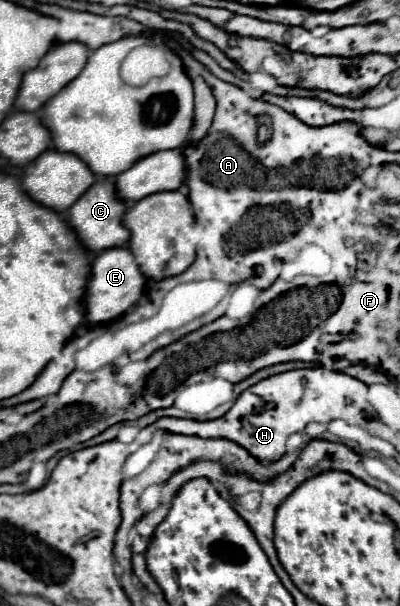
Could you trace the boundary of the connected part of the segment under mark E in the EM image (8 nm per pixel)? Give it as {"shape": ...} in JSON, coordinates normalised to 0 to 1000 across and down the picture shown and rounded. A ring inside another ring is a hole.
{"shape":[[[285,408],[235,421],[220,477],[210,477],[215,530],[230,536],[250,536],[305,523],[320,513],[320,507],[340,503],[340,497],[355,490],[360,470],[365,470],[365,460],[350,447],[340,424],[320,408]]]}

